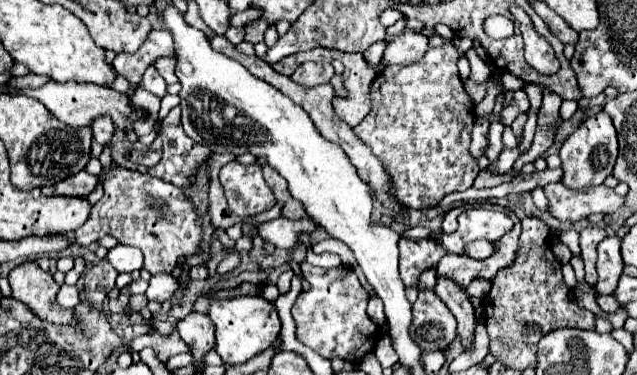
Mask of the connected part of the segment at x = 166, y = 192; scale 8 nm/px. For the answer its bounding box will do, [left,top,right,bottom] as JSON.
[75,165,203,275]

